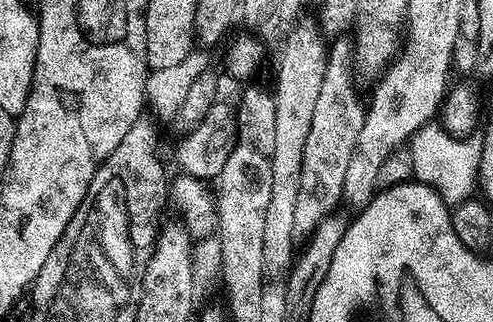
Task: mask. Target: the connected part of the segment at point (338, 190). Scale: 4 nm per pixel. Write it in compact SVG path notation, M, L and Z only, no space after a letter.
M342 46L335 48L328 54L324 80L320 84L320 96L316 96L316 109L312 115L312 129L308 132L308 144L304 144L304 168L300 168L300 193L296 196L296 209L292 219L294 237L298 240L309 239L321 222L335 213L334 210L342 202L344 192L344 175L348 173L348 160L352 160L352 152L358 143L360 128L364 128L366 110L358 103L358 96L354 92L352 74L352 54Z

